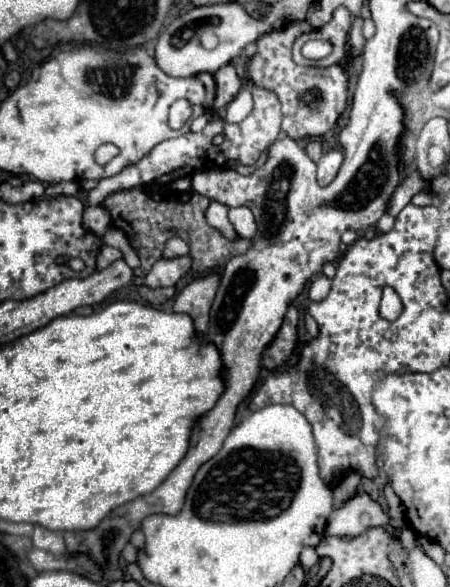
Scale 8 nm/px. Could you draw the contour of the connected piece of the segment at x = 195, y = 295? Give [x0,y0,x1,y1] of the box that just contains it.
[173,274,219,332]

